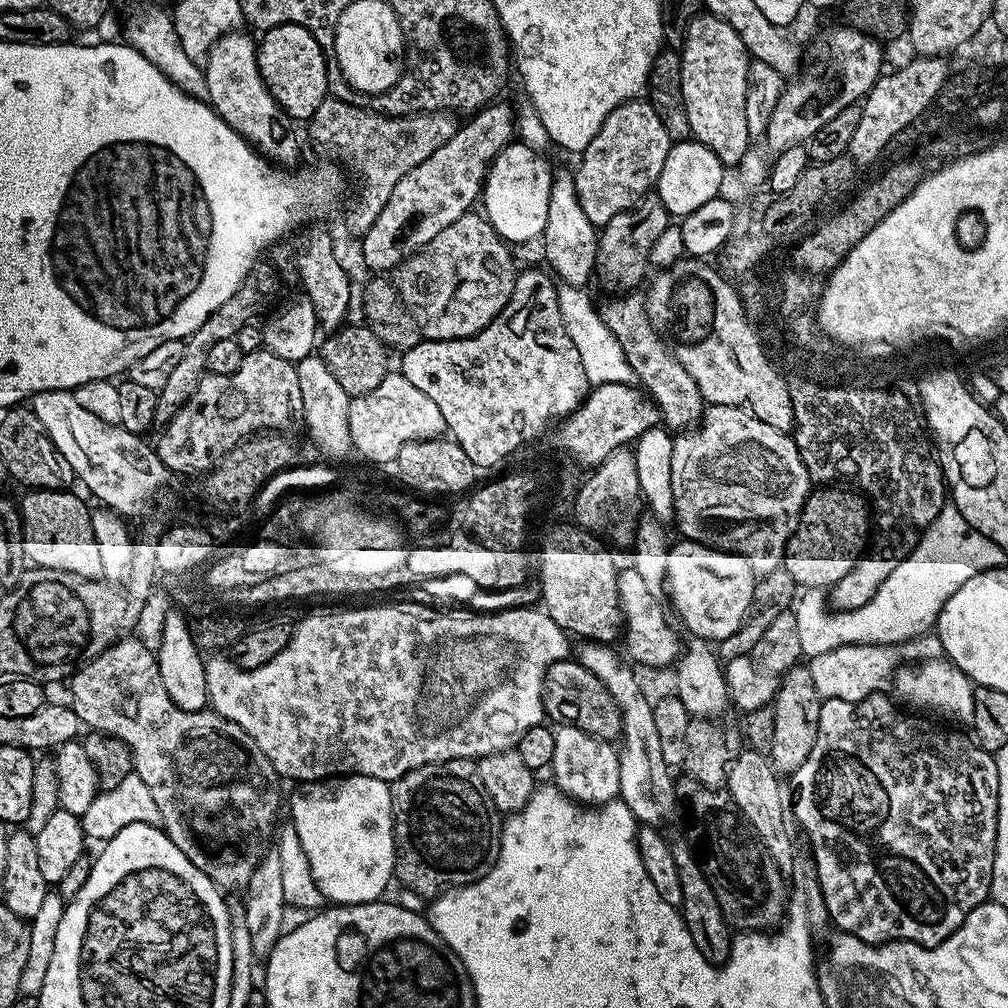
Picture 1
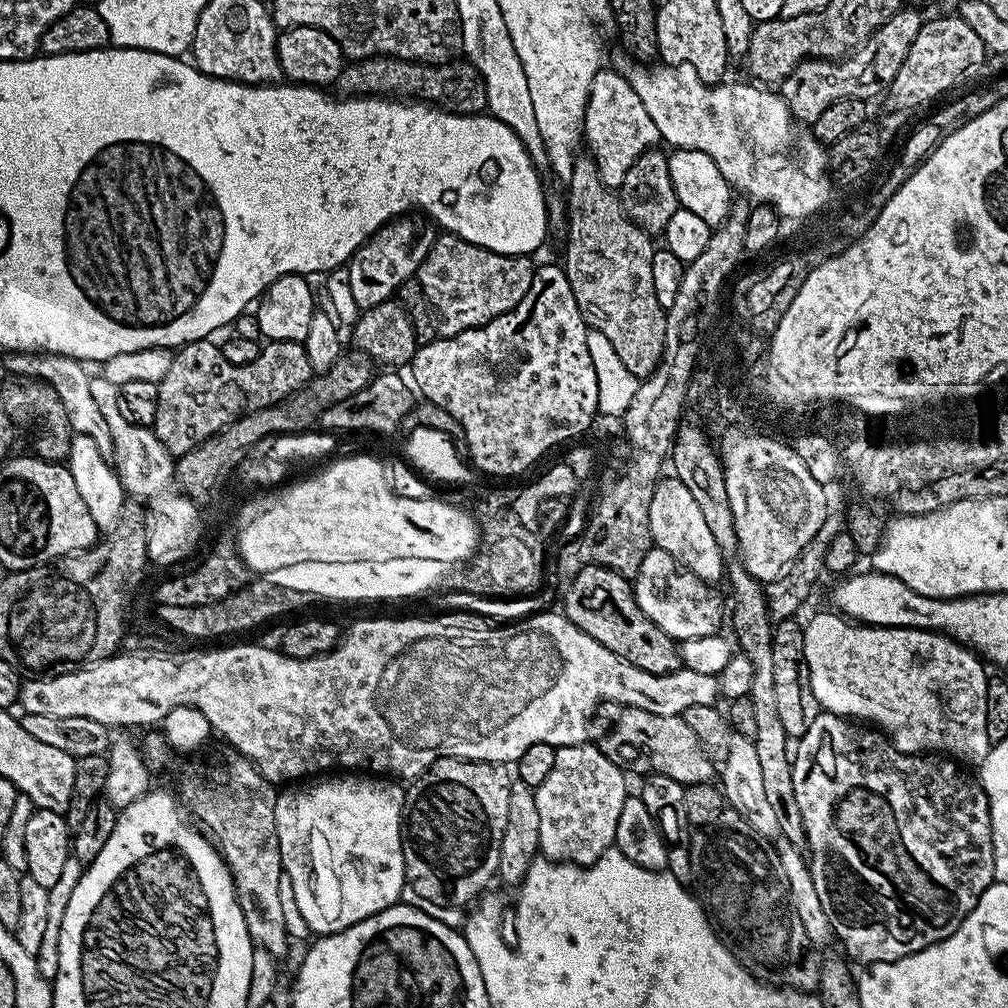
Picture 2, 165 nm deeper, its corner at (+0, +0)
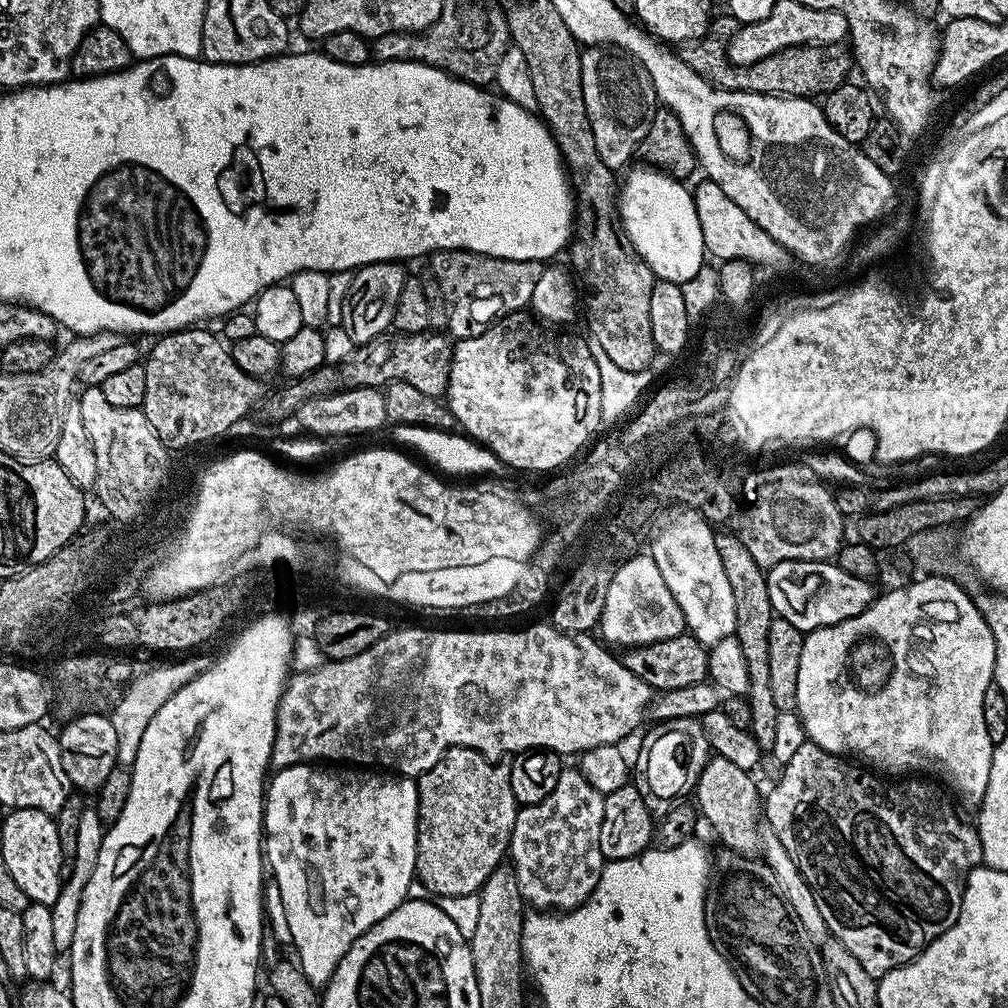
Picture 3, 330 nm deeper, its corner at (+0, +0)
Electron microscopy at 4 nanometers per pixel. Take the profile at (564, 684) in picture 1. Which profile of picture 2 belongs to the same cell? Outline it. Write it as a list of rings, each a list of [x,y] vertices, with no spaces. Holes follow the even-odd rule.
[[[621,707],[616,716],[616,725],[612,733],[599,741],[599,748],[610,762],[614,762],[619,768],[632,772],[644,772],[643,774],[659,774],[674,778],[674,782],[683,784],[707,784],[712,777],[712,760],[709,749],[686,726],[683,716],[663,716],[662,714],[650,714],[641,708]]]

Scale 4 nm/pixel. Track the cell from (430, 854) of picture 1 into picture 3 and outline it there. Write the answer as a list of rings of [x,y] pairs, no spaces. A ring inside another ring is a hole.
[[[449,748],[430,770],[426,770],[417,780],[416,789],[418,790],[418,830],[416,831],[416,875],[415,879],[420,880],[433,892],[431,895],[436,896],[468,896],[479,893],[483,889],[486,878],[490,878],[490,874],[494,869],[501,867],[502,858],[505,859],[506,853],[509,851],[511,842],[511,834],[514,830],[515,816],[518,809],[516,799],[514,798],[514,790],[510,786],[510,774],[508,773],[509,765],[496,764],[489,759],[483,752],[475,752],[473,748]]]

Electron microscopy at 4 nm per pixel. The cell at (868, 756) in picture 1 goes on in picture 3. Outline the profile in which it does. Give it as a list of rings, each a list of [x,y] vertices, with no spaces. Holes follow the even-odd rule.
[[[803,743],[793,750],[792,757],[789,758],[788,765],[780,776],[780,781],[766,792],[766,799],[762,804],[762,816],[771,832],[778,834],[778,842],[786,846],[786,854],[794,858],[794,866],[798,866],[802,878],[806,878],[829,935],[839,939],[846,950],[852,952],[867,974],[879,980],[890,970],[901,969],[905,964],[916,959],[930,942],[934,942],[943,932],[950,930],[950,926],[954,926],[954,922],[960,916],[966,878],[973,870],[981,867],[984,858],[980,834],[973,825],[971,828],[970,825],[960,821],[955,806],[934,785],[927,784],[924,780],[904,780],[901,784],[887,784],[886,781],[879,780],[884,778],[877,775],[875,771],[859,763],[849,762],[829,752],[823,752],[817,744]]]

